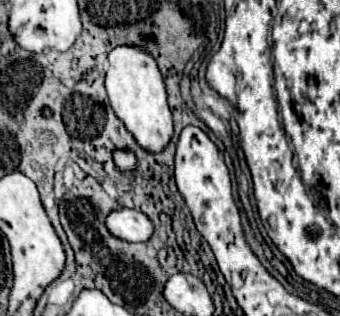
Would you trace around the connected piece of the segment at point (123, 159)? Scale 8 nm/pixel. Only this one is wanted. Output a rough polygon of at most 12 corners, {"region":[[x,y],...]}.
{"region":[[127,150],[115,152],[119,170],[129,172],[135,168],[135,154]]}

